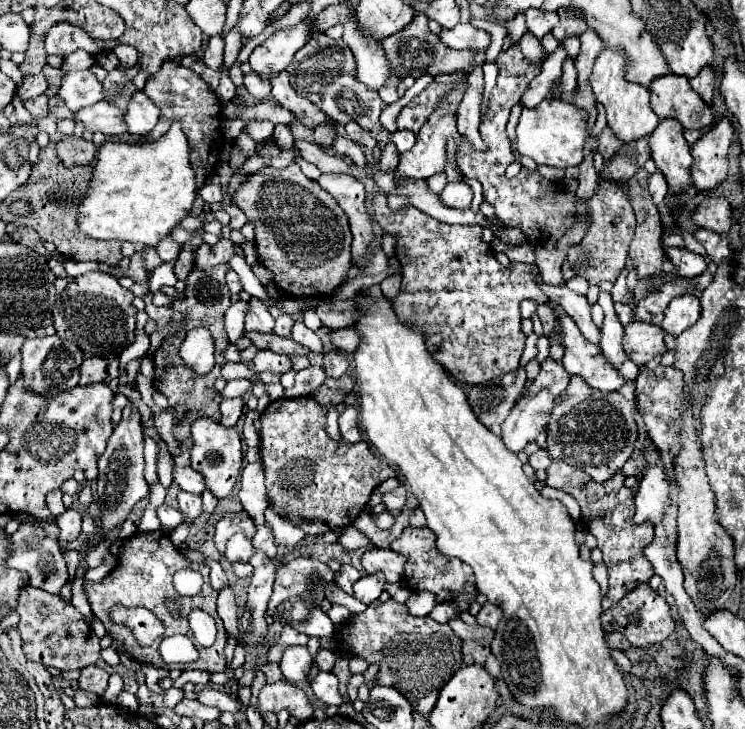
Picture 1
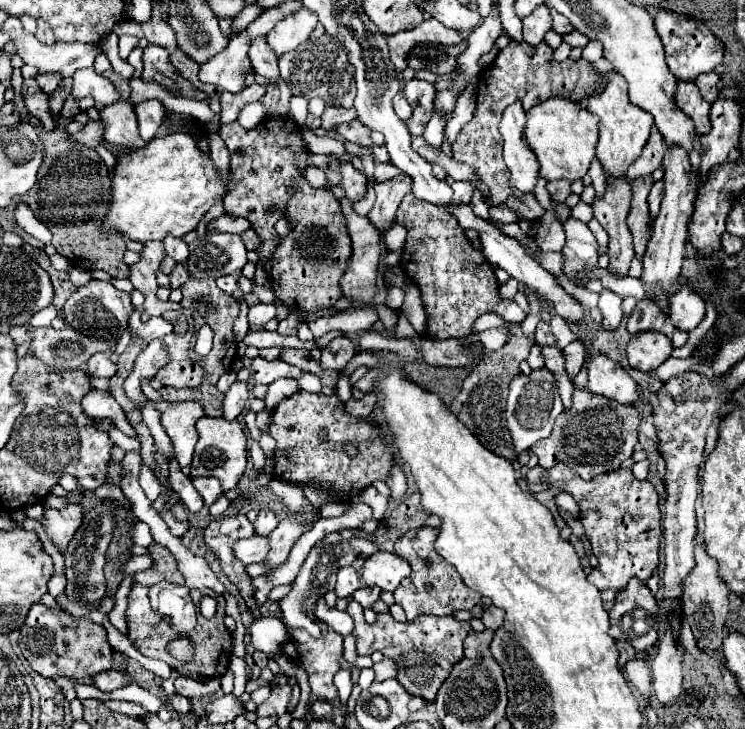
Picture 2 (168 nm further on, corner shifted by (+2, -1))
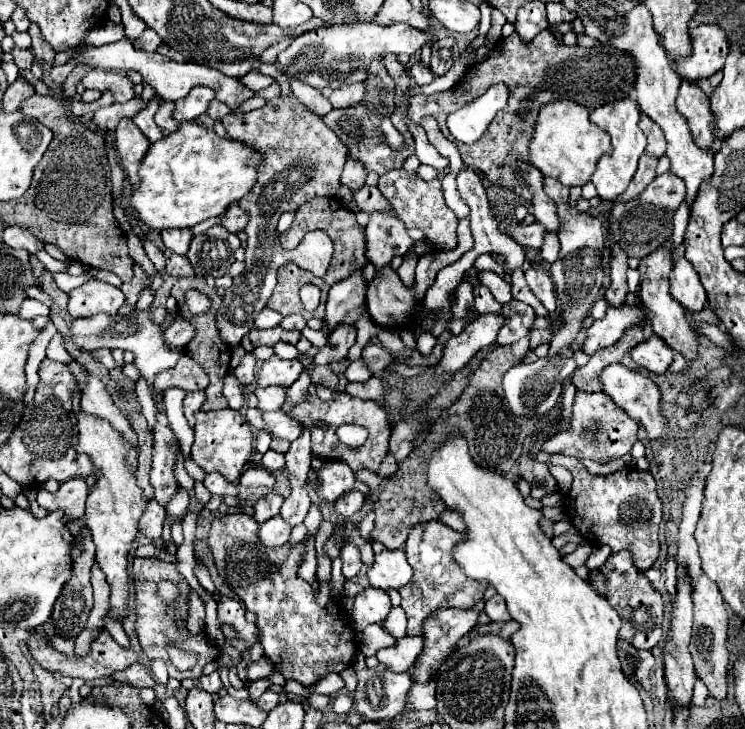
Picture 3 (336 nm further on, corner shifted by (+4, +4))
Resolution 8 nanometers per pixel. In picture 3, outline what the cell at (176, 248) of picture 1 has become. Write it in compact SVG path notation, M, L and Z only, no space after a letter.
M163 230L161 238L169 250L185 256L189 250L189 242L191 242L193 234L191 234L191 230Z

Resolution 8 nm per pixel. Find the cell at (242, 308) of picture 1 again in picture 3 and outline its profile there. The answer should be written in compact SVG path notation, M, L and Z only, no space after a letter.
M263 308L259 312L259 316L255 318L255 326L257 328L275 328L279 322L281 322L281 314L275 312L275 310L269 310L269 308Z

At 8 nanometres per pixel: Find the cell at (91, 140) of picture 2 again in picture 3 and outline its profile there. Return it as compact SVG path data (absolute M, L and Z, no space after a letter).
M131 98L131 100L125 102L125 104L111 104L111 106L99 108L99 110L95 112L93 126L97 128L97 132L113 132L121 118L133 118L139 110L143 110L143 106L147 106L145 100L141 100L141 98Z

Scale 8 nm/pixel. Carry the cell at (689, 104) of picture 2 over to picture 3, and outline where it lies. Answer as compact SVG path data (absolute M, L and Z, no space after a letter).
M681 82L679 96L677 96L677 110L687 118L691 128L693 140L699 142L703 150L713 148L715 134L713 134L713 114L709 108L709 98L699 90L695 82Z

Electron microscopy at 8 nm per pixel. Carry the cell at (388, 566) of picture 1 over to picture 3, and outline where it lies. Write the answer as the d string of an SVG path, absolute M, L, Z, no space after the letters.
M383 550L375 556L375 564L369 568L367 576L373 588L399 590L411 580L413 570L407 562L405 550Z

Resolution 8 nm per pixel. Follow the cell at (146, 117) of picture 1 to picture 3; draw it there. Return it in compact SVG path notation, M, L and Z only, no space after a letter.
M153 98L153 100L149 102L149 106L133 118L135 126L147 136L149 142L157 142L159 138L163 138L163 130L161 130L161 128L155 124L155 120L153 120L157 108L159 108L159 102L157 102L157 98Z

